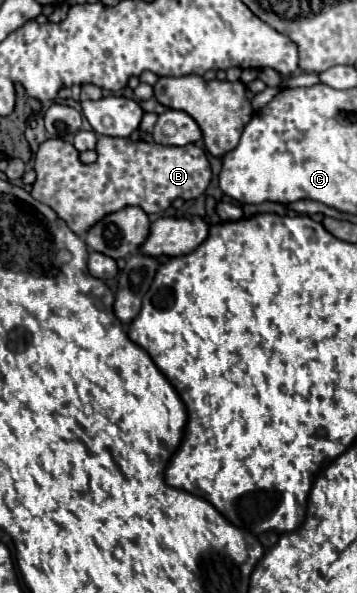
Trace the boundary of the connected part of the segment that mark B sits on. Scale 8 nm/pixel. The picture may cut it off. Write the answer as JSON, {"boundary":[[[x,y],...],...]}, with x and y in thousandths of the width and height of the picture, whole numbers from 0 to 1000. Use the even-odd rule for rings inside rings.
{"boundary":[[[378,219],[367,229],[356,233],[305,233],[305,229],[277,229],[272,239],[272,273],[266,277],[232,277],[221,270],[221,256],[204,250],[204,243],[171,236],[171,233],[143,233],[126,236],[98,263],[98,290],[104,290],[104,304],[92,310],[87,331],[132,347],[143,347],[165,368],[176,368],[188,374],[188,381],[232,398],[272,371],[283,371],[294,361],[305,358],[328,358],[350,347],[389,347],[401,351],[412,361],[423,358],[457,358],[468,354],[496,334],[513,337],[535,337],[535,334],[557,334],[585,307],[591,307],[591,280],[580,273],[574,256],[546,246],[546,243],[524,243],[524,246],[451,246],[429,236],[423,226],[401,223],[401,219]],[[244,300],[266,300],[266,310],[244,310]]]}

